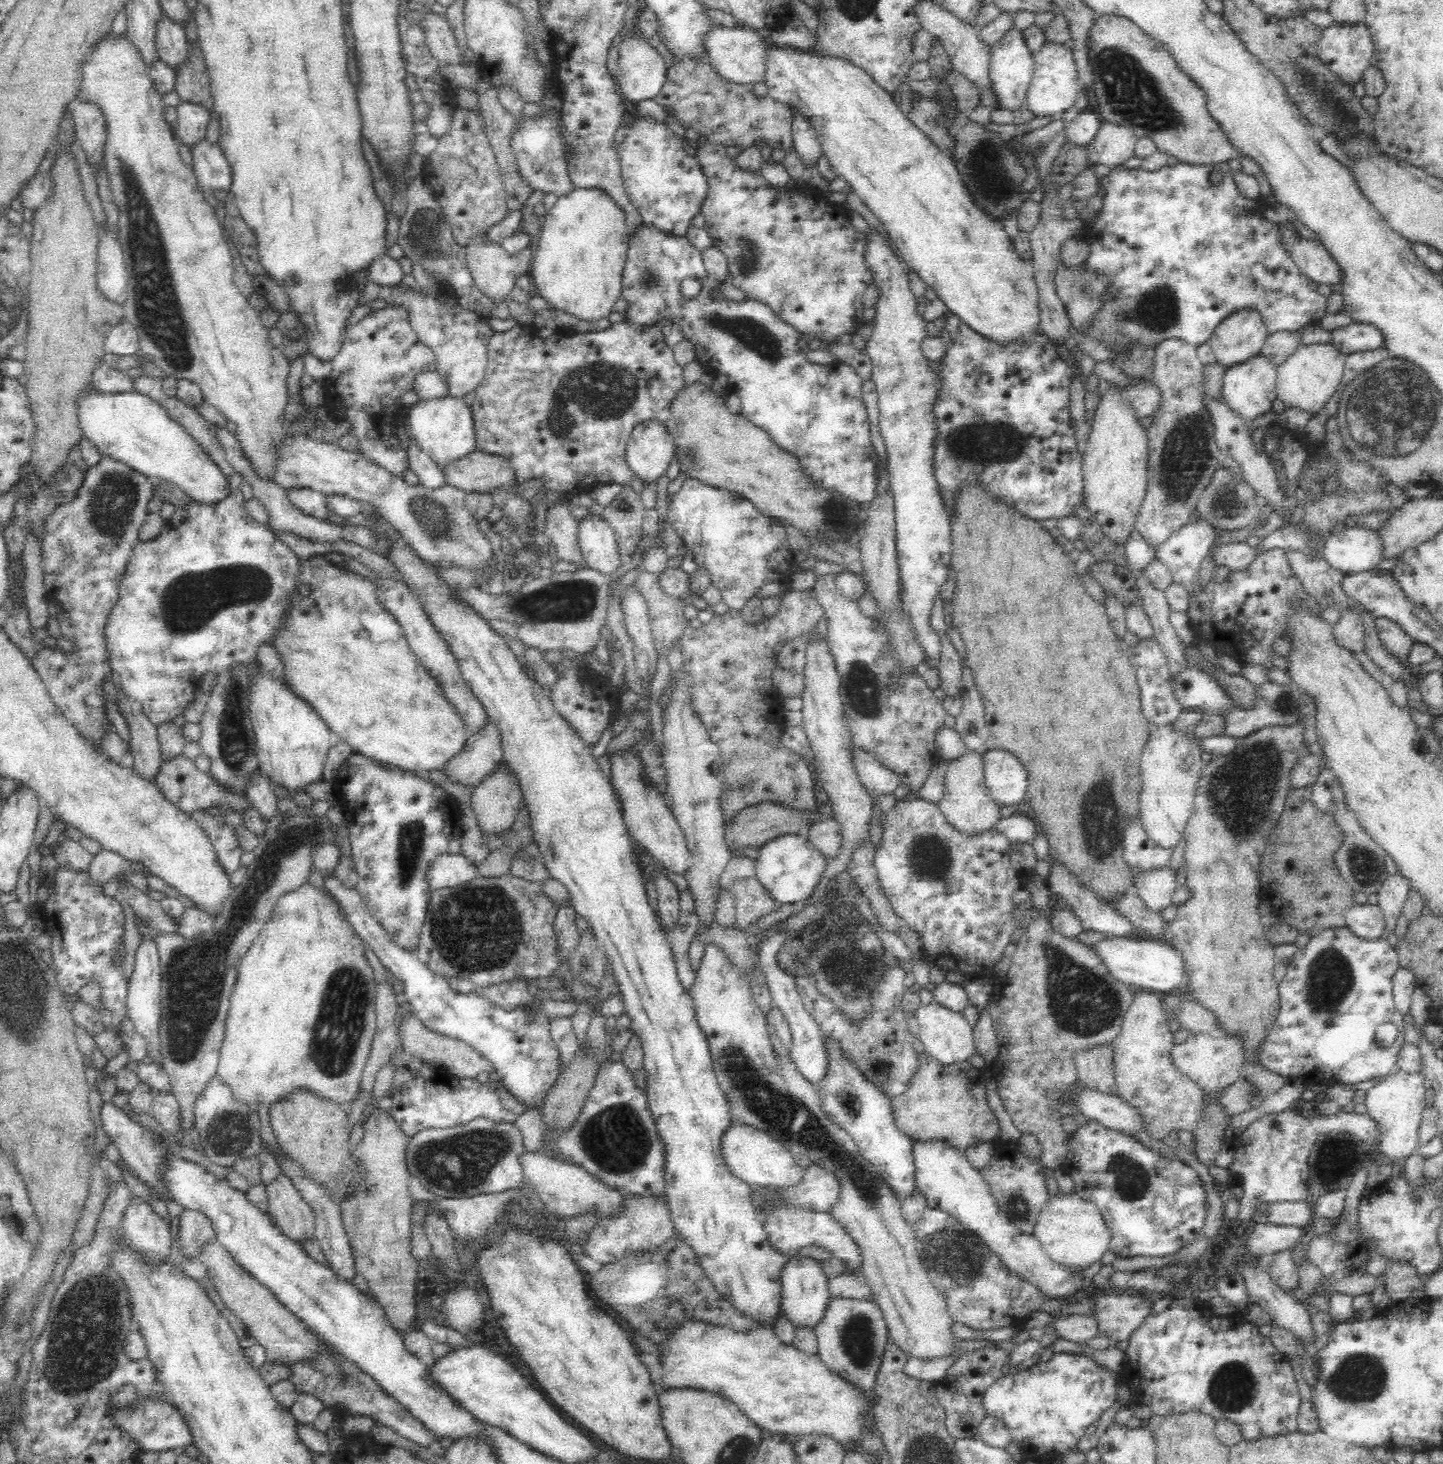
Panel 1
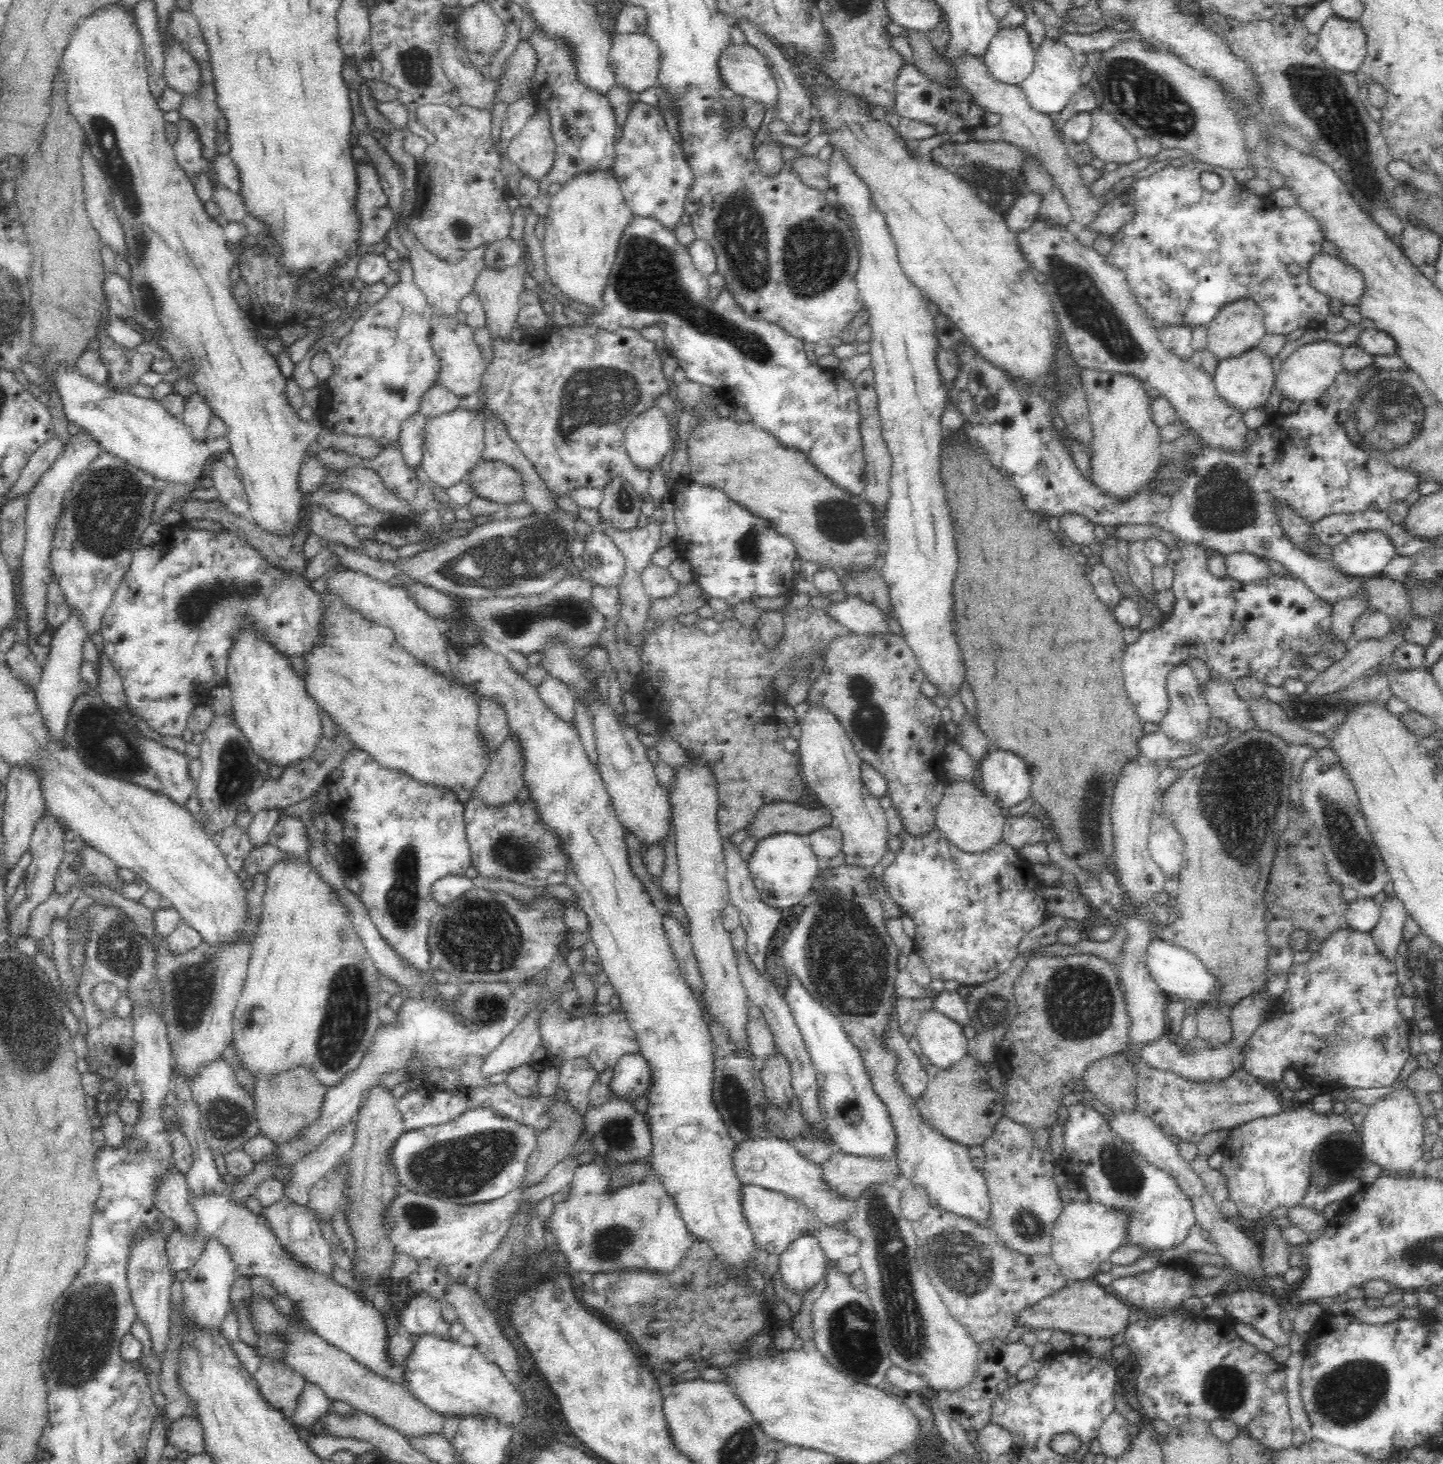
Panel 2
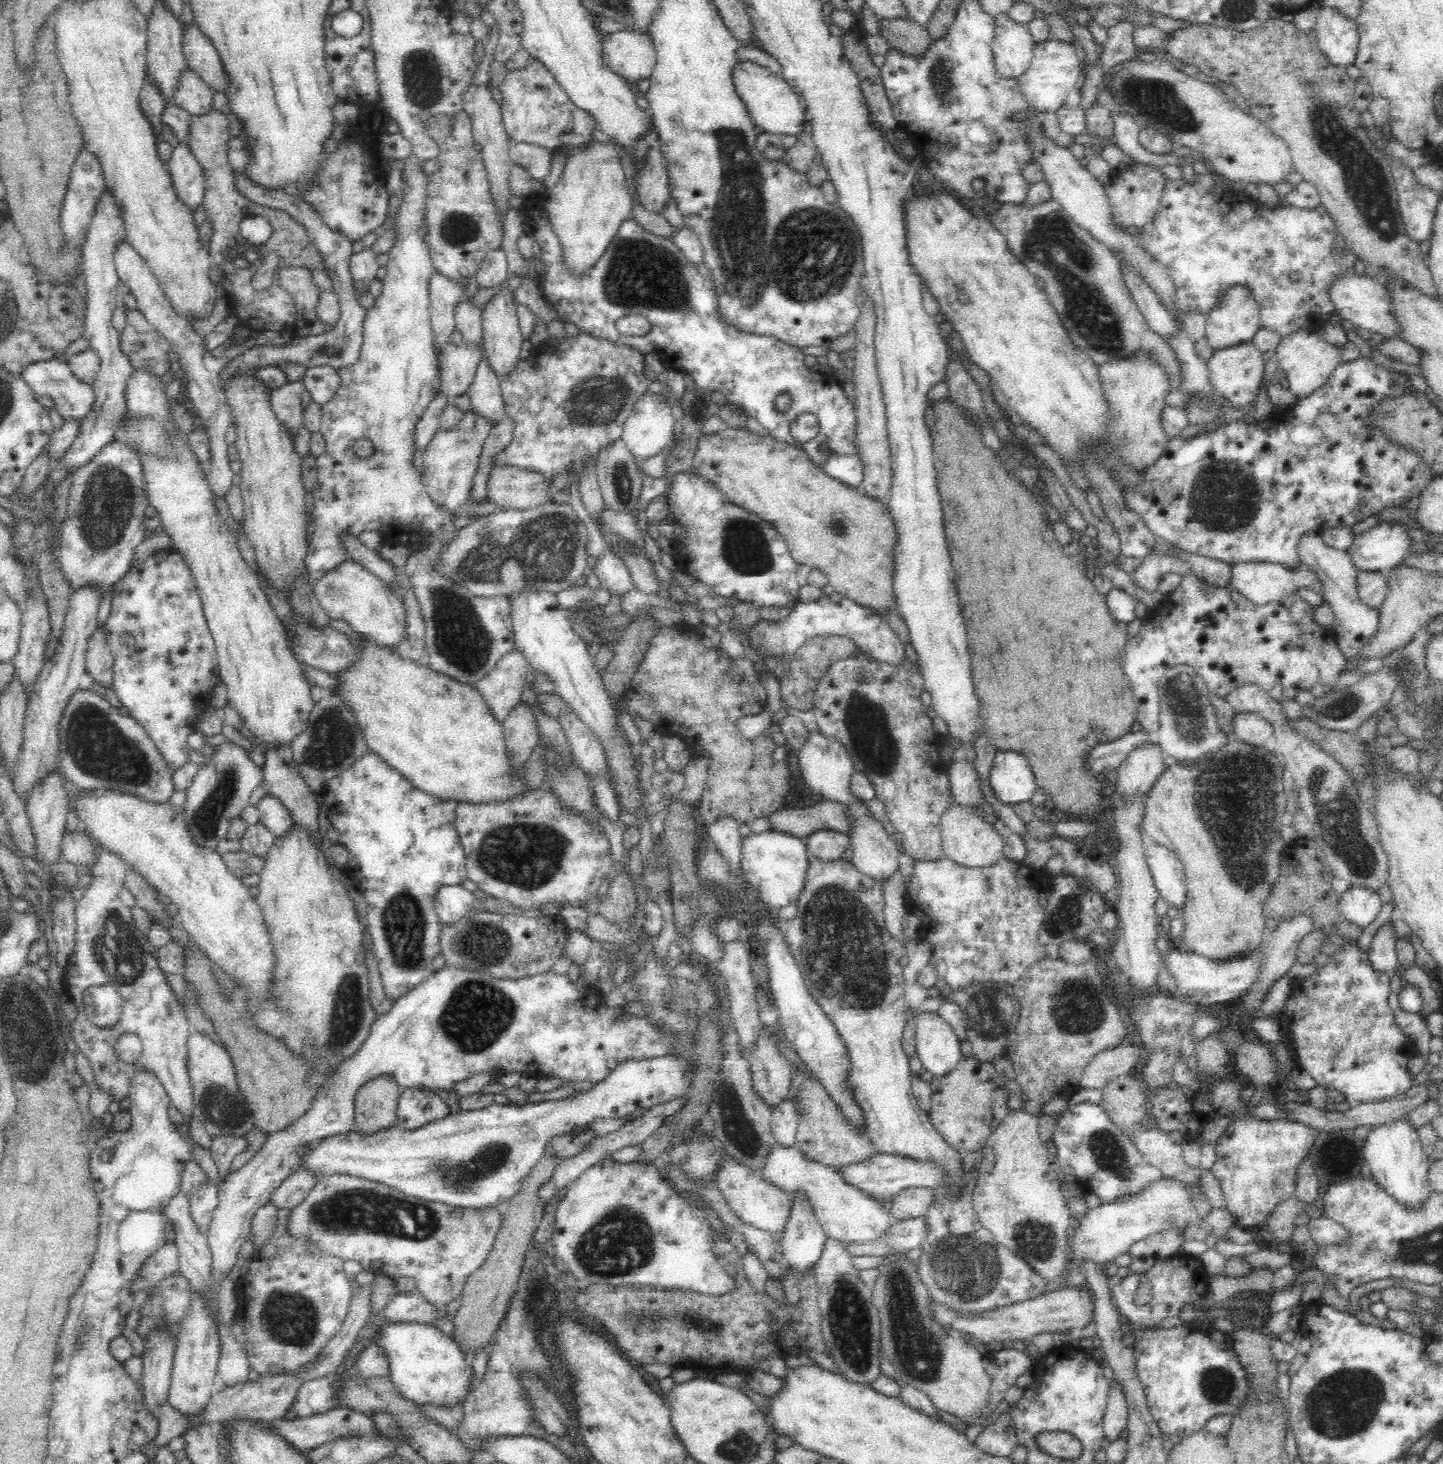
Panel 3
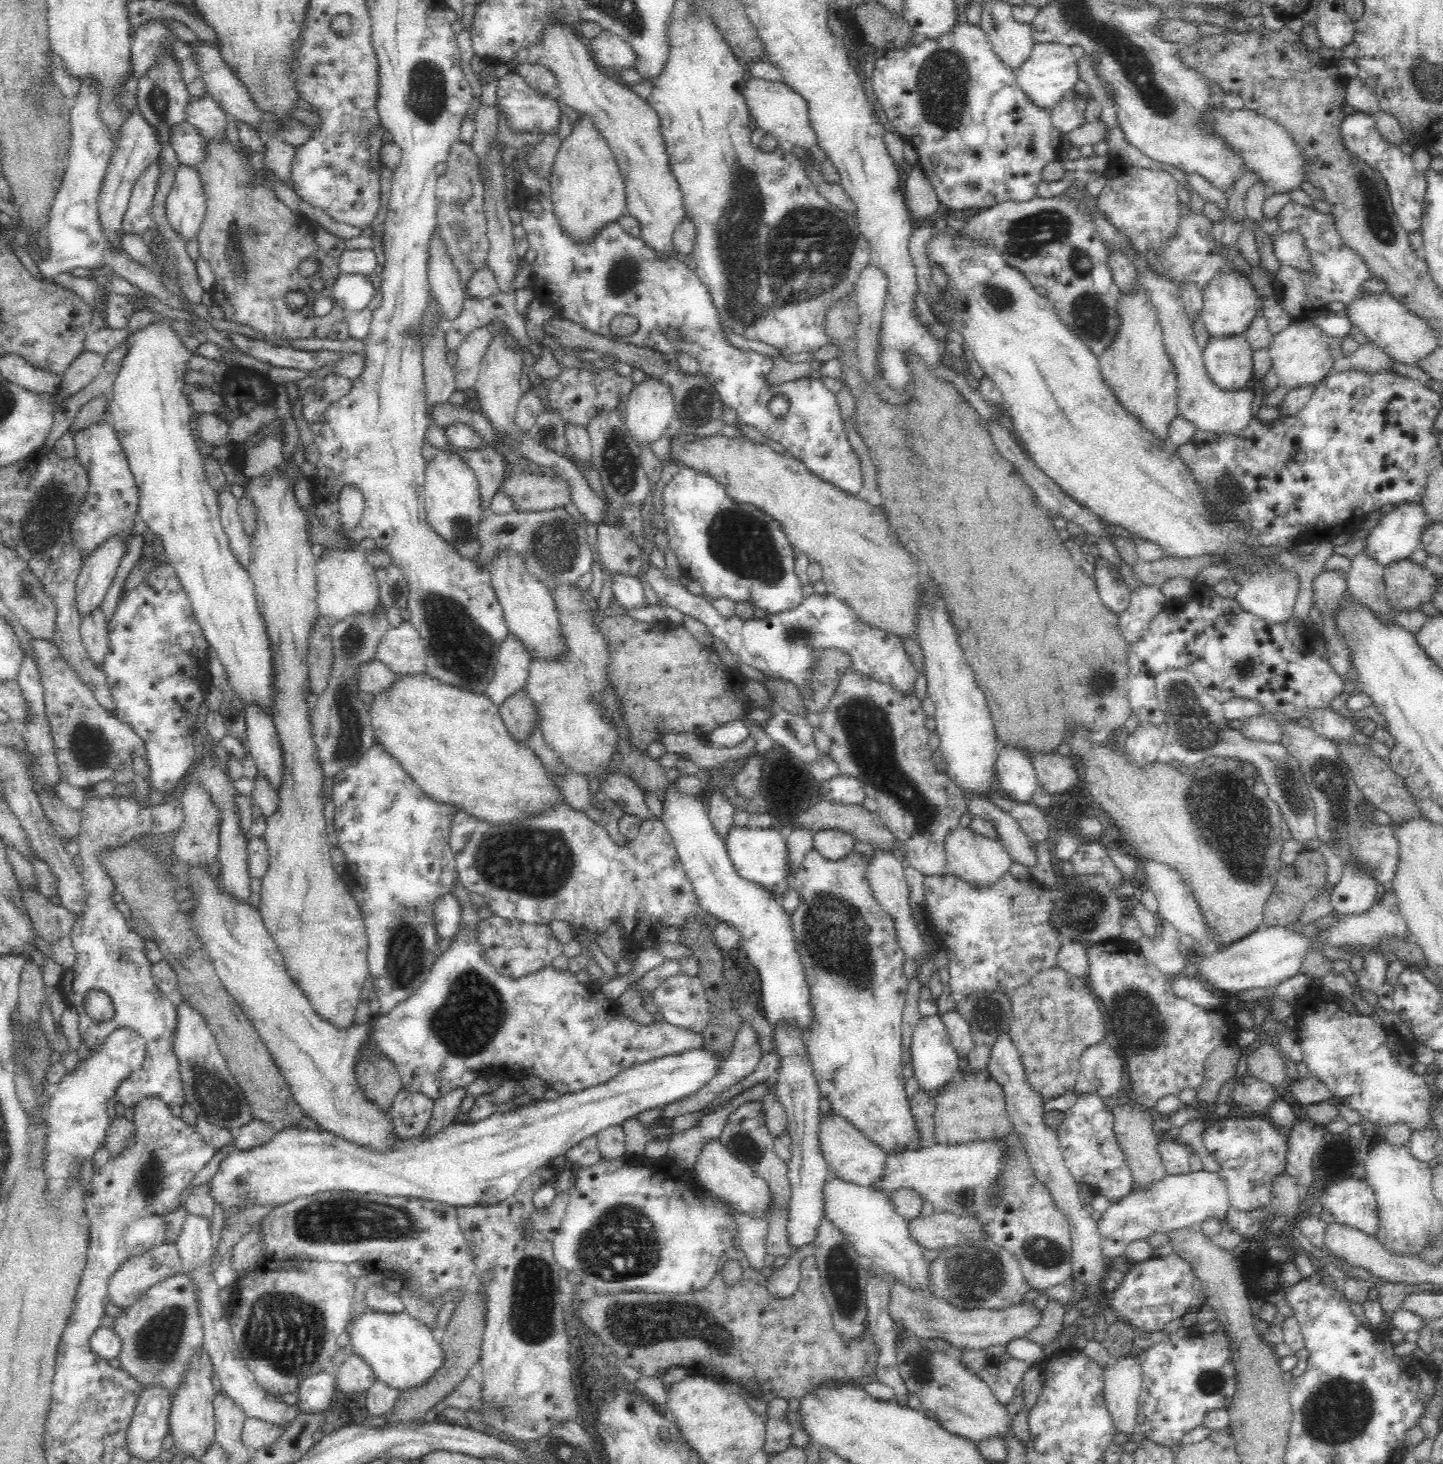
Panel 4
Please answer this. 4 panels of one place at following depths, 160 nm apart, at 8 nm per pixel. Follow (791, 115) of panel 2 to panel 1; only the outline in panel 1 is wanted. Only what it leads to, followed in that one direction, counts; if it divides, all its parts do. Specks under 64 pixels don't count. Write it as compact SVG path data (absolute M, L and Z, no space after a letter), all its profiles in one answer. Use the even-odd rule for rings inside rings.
M795 110L793 141L794 150L798 153L801 163L806 168L817 166L823 152L820 141L812 125L806 121L806 118L798 114L798 110Z

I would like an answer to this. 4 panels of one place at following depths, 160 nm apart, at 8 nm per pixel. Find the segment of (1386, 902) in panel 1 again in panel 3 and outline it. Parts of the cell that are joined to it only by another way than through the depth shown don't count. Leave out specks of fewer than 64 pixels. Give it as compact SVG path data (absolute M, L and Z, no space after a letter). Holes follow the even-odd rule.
M1394 919L1386 922L1376 932L1368 950L1370 963L1376 971L1392 974L1396 970L1401 970L1397 954L1397 938Z

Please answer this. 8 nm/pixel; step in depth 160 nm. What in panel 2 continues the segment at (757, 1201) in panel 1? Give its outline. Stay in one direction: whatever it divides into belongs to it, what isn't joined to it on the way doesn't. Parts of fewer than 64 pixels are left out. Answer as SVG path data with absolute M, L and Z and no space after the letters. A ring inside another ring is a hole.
M837 1148L827 1161L819 1164L819 1167L824 1186L843 1200L853 1199L864 1187L873 1185L876 1181L893 1184L898 1176L898 1167L890 1162L846 1154Z

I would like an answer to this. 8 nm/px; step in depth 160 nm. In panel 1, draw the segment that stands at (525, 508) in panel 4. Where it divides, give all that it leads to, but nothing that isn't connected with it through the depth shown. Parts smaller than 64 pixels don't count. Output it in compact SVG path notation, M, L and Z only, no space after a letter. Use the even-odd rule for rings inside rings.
M477 449L464 458L447 462L441 470L448 485L466 493L491 493L498 487L516 484L514 470L506 459Z

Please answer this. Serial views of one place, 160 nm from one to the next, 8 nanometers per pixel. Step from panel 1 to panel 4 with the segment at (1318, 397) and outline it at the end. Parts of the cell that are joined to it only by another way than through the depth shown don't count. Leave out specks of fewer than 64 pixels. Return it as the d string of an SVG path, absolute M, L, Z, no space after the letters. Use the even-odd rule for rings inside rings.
M1296 321L1282 332L1274 333L1274 340L1269 346L1269 356L1281 386L1286 390L1314 386L1332 371L1335 359L1328 351L1328 337L1312 321Z

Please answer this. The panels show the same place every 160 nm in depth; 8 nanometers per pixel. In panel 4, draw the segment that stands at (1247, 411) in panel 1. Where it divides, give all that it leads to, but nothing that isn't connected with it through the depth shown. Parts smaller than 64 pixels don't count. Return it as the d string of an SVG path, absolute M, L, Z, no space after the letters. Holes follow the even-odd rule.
M1244 335L1210 338L1202 358L1216 386L1226 391L1239 391L1246 389L1252 380L1253 351Z

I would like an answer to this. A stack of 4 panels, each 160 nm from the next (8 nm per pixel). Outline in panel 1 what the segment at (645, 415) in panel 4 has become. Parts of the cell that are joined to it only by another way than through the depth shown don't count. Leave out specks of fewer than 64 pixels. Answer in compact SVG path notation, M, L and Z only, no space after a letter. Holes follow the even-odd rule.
M650 420L634 428L626 443L626 463L635 479L657 483L675 456L675 442L662 422Z

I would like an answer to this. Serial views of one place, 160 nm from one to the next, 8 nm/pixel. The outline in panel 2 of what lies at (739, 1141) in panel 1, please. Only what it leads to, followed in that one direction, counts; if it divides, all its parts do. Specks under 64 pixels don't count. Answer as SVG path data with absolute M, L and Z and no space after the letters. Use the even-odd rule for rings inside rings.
M774 1136L743 1138L734 1145L732 1162L742 1184L794 1197L804 1202L811 1212L820 1215L822 1223L828 1223L828 1228L838 1228L845 1232L847 1216L854 1210L853 1199L843 1200L828 1190L822 1182L819 1164L802 1158L793 1147L793 1142Z

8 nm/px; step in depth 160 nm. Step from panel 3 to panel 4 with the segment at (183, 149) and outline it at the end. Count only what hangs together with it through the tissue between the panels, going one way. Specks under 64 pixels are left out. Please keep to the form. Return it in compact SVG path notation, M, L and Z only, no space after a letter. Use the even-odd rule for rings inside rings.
M178 162L165 210L168 223L186 242L198 235L205 206L206 195L197 168Z

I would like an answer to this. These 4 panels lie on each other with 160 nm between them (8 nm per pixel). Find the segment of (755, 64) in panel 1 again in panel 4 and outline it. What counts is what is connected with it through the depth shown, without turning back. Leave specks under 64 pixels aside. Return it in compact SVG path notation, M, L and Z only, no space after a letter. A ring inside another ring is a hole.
M748 78L743 82L743 95L751 119L756 120L756 128L765 130L787 147L795 146L808 149L816 144L815 132L811 127L806 101L781 78L778 80Z

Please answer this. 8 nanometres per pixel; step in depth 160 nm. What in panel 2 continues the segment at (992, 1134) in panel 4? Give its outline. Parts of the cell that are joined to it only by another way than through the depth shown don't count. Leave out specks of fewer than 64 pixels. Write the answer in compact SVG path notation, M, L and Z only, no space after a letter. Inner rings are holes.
M971 1054L956 1063L946 1069L932 1064L925 1091L918 1098L913 1098L913 1105L919 1117L935 1131L958 1144L979 1149L992 1136L1003 1116L1002 1096L990 1088L986 1078L987 1067Z

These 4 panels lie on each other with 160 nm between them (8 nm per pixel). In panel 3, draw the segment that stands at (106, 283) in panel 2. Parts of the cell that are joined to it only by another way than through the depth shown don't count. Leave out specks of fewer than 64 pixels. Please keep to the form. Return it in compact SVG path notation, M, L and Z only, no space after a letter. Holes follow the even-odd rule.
M124 304L122 307L127 323L120 333L120 347L130 357L130 363L136 370L159 378L171 373L168 359L171 346L150 326L140 309L130 310Z

